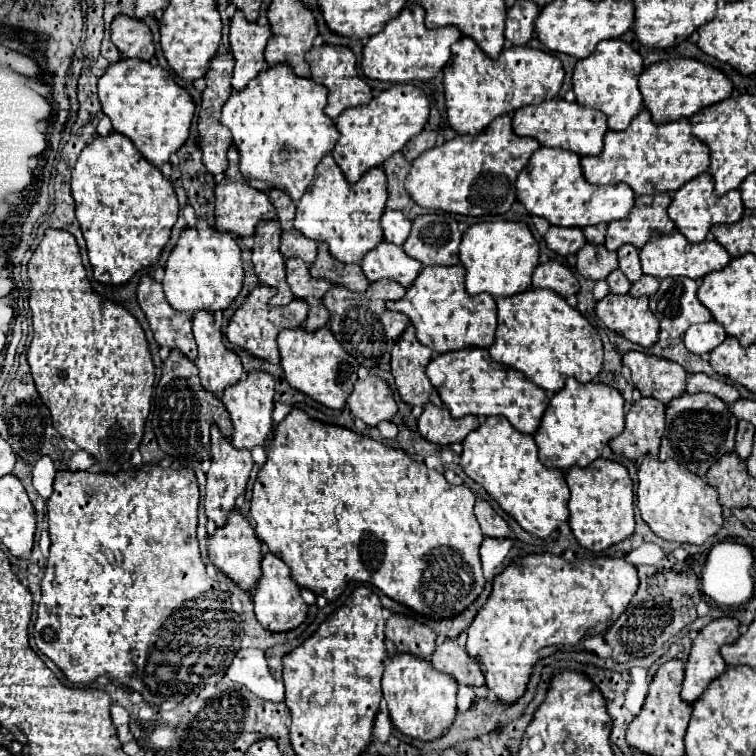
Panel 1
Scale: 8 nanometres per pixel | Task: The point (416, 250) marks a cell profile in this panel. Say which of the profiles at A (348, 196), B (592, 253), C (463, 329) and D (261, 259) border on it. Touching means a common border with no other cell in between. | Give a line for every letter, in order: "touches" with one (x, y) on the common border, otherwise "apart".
A: apart
B: apart
C: touches (441, 266)
D: apart

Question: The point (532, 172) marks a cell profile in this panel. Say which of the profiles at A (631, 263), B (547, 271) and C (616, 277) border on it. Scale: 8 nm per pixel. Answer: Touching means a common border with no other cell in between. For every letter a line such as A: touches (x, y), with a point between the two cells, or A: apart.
A: apart
B: apart
C: apart

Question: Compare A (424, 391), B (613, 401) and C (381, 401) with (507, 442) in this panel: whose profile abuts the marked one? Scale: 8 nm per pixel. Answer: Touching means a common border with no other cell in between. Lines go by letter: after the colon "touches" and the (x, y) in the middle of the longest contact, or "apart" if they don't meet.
A: apart
B: touches (541, 460)
C: apart

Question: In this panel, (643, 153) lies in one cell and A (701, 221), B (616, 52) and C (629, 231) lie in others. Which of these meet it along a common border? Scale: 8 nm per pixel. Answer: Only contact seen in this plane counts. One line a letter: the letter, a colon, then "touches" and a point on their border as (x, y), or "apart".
A: touches (688, 181)
B: touches (629, 122)
C: touches (654, 194)

